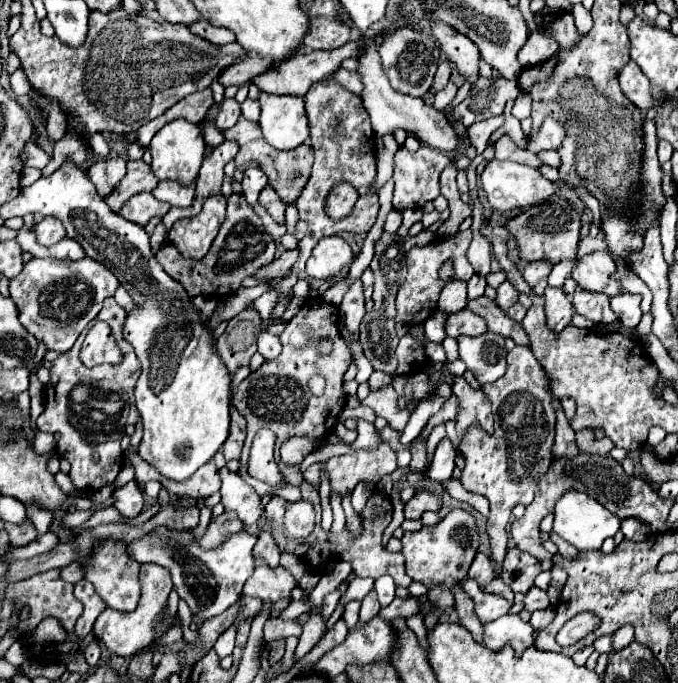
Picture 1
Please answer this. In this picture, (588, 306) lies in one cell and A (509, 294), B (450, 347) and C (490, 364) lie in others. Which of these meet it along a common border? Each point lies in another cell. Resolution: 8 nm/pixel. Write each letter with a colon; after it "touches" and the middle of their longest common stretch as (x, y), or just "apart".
A: apart
B: apart
C: apart

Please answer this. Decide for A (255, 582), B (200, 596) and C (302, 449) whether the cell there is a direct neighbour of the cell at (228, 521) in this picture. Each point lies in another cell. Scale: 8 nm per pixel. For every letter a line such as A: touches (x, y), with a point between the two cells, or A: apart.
A: apart
B: touches (219, 542)
C: apart

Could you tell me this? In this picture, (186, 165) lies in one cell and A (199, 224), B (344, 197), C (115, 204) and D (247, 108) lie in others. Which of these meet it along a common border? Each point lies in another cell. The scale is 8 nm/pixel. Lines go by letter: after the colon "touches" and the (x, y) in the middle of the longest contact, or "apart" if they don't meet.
A: apart
B: apart
C: touches (153, 173)
D: apart

